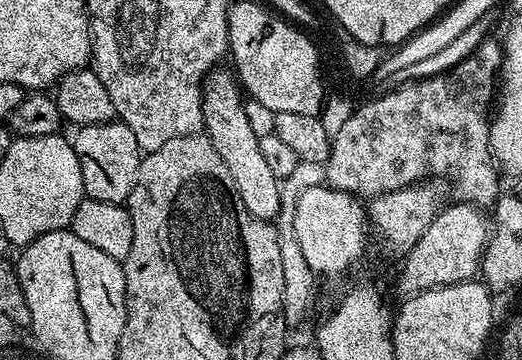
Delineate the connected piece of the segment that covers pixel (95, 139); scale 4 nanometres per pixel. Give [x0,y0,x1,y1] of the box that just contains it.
[71,120,143,204]

